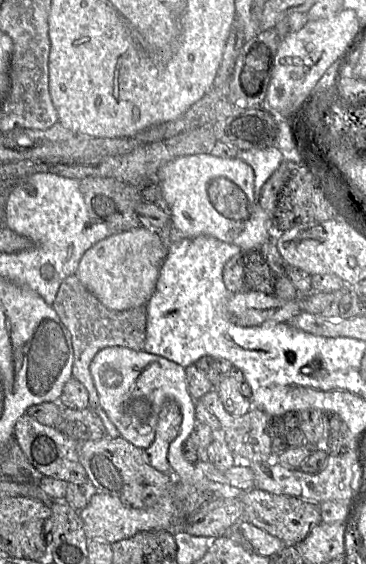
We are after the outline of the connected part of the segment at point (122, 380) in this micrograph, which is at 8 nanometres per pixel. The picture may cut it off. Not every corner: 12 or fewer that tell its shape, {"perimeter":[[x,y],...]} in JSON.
{"perimeter":[[112,346],[90,364],[100,405],[141,449],[164,402],[182,413],[170,473],[206,495],[229,491],[183,456],[197,422],[184,367]]}

